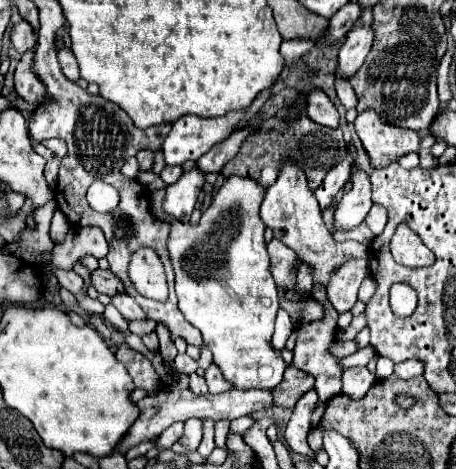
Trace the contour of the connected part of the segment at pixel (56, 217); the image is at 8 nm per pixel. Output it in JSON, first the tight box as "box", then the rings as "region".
{"box":[49,208,71,246],"region":[[[57,208],[57,210],[55,210],[55,214],[53,214],[53,222],[51,222],[51,232],[49,232],[49,236],[51,236],[51,240],[53,240],[53,244],[55,244],[55,246],[63,242],[63,236],[67,236],[69,228],[71,228],[69,220],[67,220],[67,218],[63,216],[63,212],[61,212],[61,210]]]}

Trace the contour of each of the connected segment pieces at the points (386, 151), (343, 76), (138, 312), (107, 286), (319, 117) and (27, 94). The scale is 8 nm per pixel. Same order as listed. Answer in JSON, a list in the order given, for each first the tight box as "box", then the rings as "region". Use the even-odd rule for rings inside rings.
[{"box":[355,108,419,168],"region":[[[373,108],[363,110],[355,118],[355,130],[363,148],[369,152],[373,168],[385,168],[391,162],[397,162],[403,154],[419,152],[419,134],[415,130],[395,128],[379,120]]]},{"box":[335,26,373,80],"region":[[[369,26],[353,28],[347,34],[343,46],[339,48],[335,80],[351,80],[351,76],[355,76],[355,72],[359,72],[361,64],[365,62],[371,44],[373,44],[373,32]]]},{"box":[111,294,145,320],"region":[[[115,294],[115,296],[111,298],[111,304],[113,304],[127,320],[143,320],[143,318],[145,318],[145,314],[143,314],[143,310],[139,308],[139,304],[137,304],[131,296],[127,296],[127,294]]]},{"box":[91,268,125,296],"region":[[[101,268],[91,272],[91,286],[97,292],[107,294],[107,296],[113,296],[115,292],[125,292],[123,282],[117,276],[113,276],[109,270],[101,270]]]},{"box":[307,88,339,128],"region":[[[311,88],[307,92],[307,114],[317,124],[323,124],[323,126],[329,126],[329,128],[337,128],[337,124],[339,124],[337,108],[327,98],[327,94],[319,88]]]},{"box":[15,48,47,104],"region":[[[35,48],[27,50],[15,70],[15,90],[21,98],[25,98],[27,102],[35,102],[41,104],[47,96],[47,88],[43,88],[43,82],[39,80],[39,76],[35,76],[33,72],[33,64],[35,64]]]}]

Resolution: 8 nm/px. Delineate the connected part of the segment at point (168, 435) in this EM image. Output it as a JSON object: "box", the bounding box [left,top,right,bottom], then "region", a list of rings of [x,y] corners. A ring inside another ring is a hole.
{"box":[155,424,183,450],"region":[[[173,424],[173,426],[169,426],[169,428],[155,440],[155,446],[157,446],[159,450],[167,450],[167,448],[171,448],[171,446],[179,440],[181,434],[183,434],[183,424]]]}

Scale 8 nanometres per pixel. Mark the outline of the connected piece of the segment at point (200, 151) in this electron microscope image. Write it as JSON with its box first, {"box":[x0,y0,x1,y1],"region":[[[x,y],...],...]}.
{"box":[163,108,247,164],"region":[[[243,108],[243,112],[231,112],[231,116],[217,116],[217,118],[183,116],[179,118],[163,142],[165,162],[183,164],[187,160],[199,160],[215,144],[231,136],[235,126],[243,122],[245,116],[247,116],[247,108]]]}

